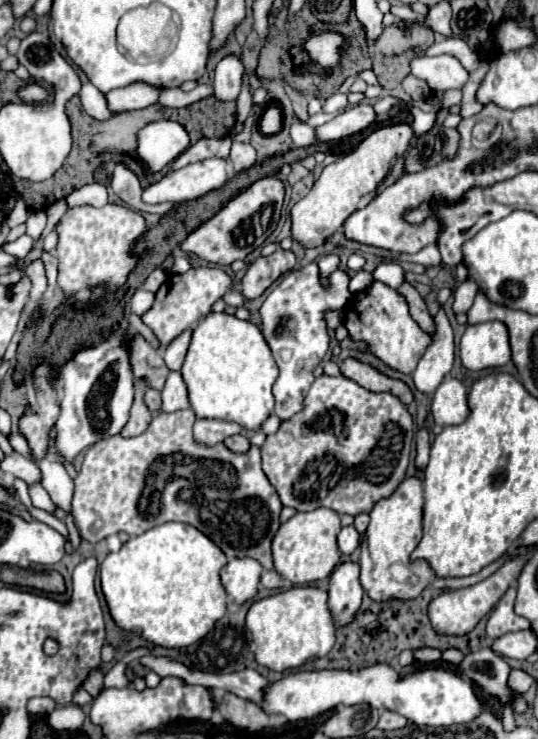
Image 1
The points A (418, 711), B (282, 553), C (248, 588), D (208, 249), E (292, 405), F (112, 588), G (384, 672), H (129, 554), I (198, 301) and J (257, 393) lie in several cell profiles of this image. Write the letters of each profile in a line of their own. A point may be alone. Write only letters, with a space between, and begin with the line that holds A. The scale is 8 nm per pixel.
A G
B
C
D
E
F H
I
J

